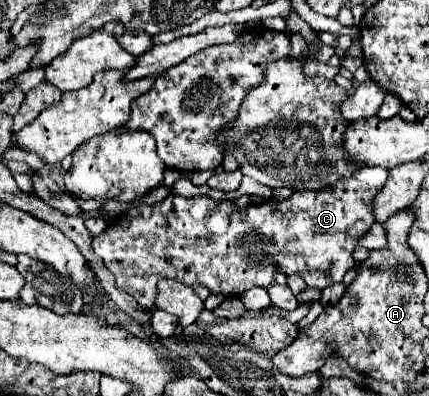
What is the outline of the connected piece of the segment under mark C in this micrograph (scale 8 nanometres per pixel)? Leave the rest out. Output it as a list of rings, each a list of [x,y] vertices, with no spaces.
[[[362,167],[350,179],[342,179],[336,187],[326,191],[296,191],[288,201],[268,199],[262,205],[248,205],[244,209],[234,207],[234,201],[214,201],[206,195],[170,195],[160,203],[142,203],[122,213],[102,235],[94,237],[92,249],[102,257],[106,269],[114,275],[116,285],[150,311],[156,309],[156,283],[160,279],[176,279],[186,285],[202,283],[212,293],[236,297],[252,287],[268,287],[274,283],[274,273],[298,273],[308,287],[326,289],[340,283],[356,265],[352,251],[358,245],[358,237],[362,237],[374,223],[370,203],[376,193],[380,193],[380,187],[384,187],[386,177],[388,169],[384,167]]]

